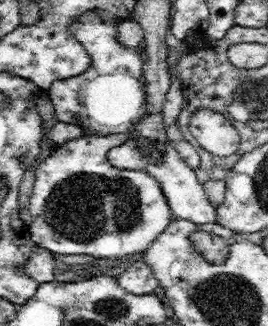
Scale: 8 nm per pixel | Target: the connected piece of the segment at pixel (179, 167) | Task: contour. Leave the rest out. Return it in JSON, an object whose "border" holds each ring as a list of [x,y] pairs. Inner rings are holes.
{"border":[[[162,111],[141,118],[127,133],[128,140],[108,151],[107,158],[119,170],[144,170],[154,176],[166,196],[171,213],[196,225],[216,222],[217,207],[208,203],[207,192],[196,178],[192,169],[179,154],[179,151],[168,142],[168,135]]]}

